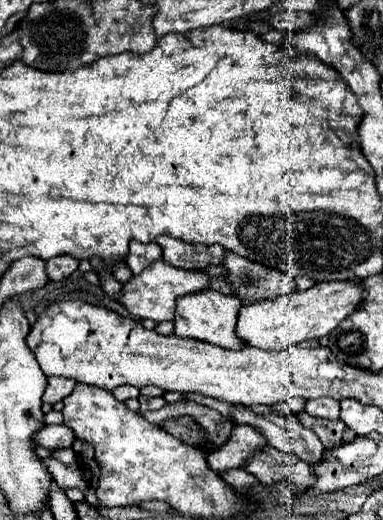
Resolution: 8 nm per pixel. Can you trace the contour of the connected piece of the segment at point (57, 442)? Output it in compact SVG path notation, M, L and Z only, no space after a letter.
M64 424L60 426L44 426L40 430L40 436L36 436L36 442L44 448L50 448L50 450L58 450L58 448L68 448L72 446L76 440L72 428L66 428Z

